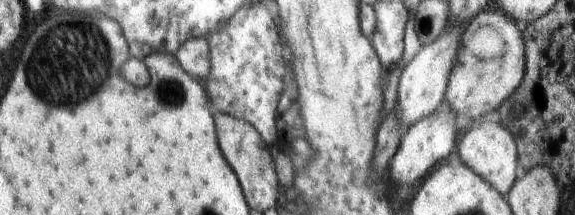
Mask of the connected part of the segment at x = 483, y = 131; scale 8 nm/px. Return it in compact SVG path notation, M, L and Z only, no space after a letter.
M474 123L459 143L459 155L473 173L487 180L504 198L519 177L519 163L514 137L499 123Z

